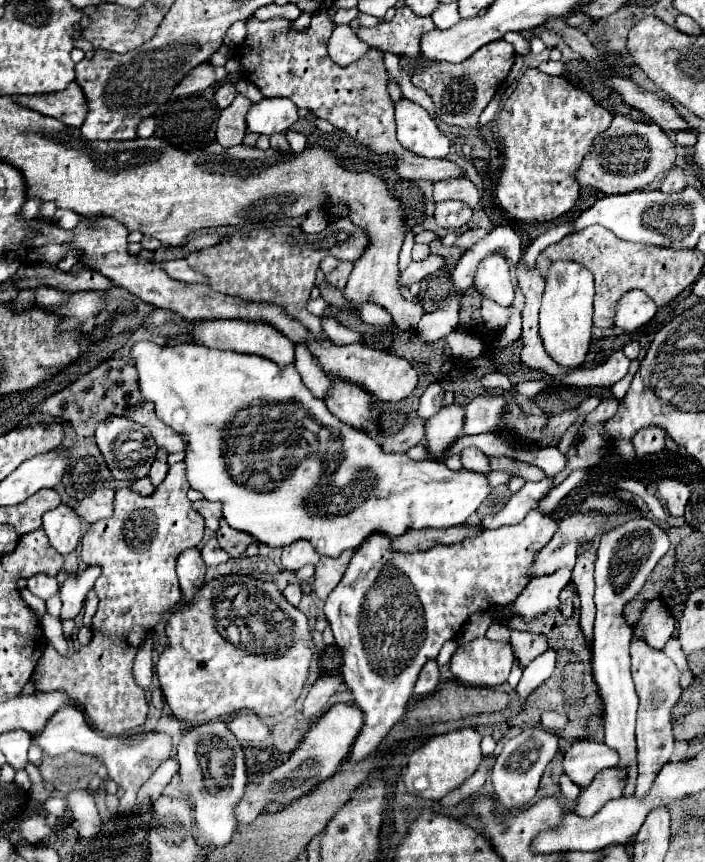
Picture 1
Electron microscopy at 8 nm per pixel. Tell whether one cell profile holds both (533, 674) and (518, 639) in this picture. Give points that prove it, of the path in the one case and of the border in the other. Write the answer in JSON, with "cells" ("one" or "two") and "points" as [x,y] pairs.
{"cells":"two","points":[[523,667],[526,667],[532,660],[546,652],[549,647]]}

